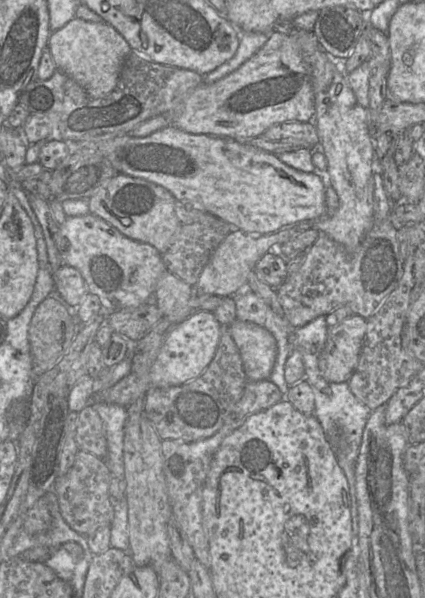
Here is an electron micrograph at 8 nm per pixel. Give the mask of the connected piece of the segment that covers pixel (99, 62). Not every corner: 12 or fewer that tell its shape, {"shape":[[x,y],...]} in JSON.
{"shape":[[78,18],[52,32],[57,70],[94,99],[132,51],[109,24]]}

